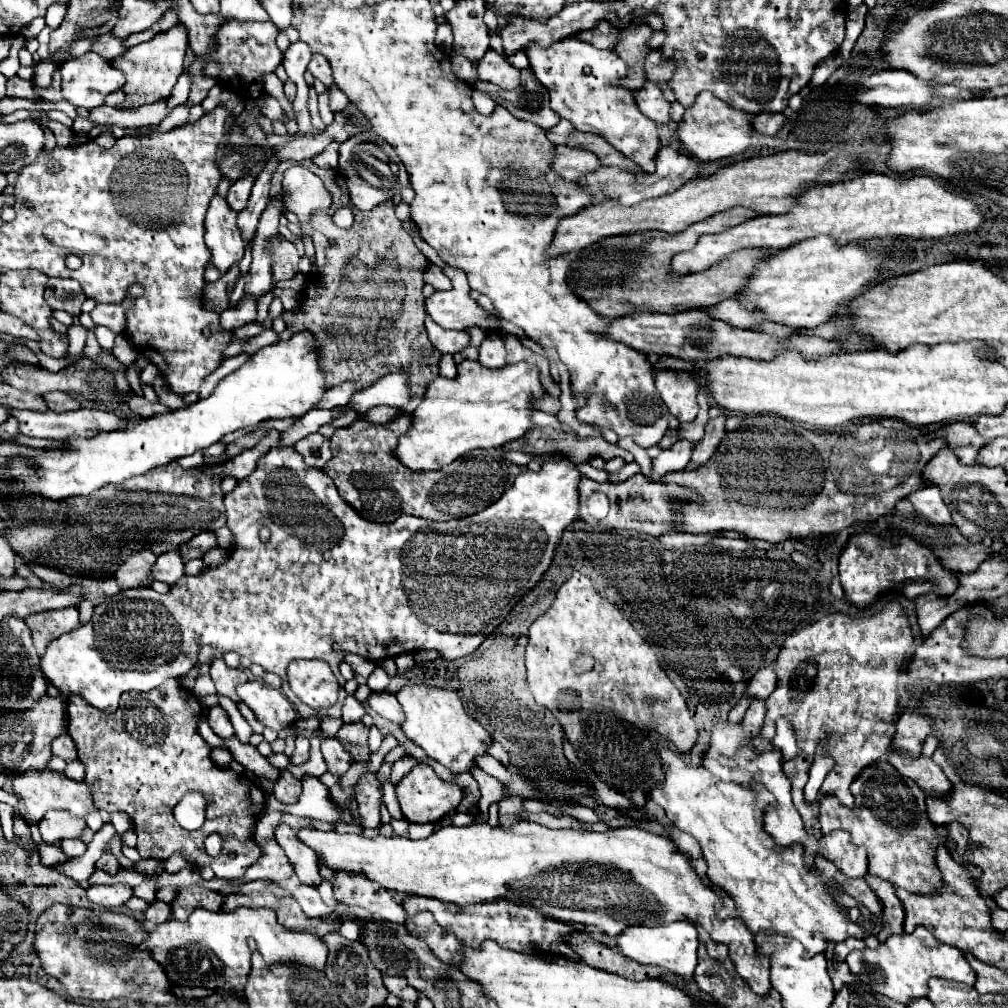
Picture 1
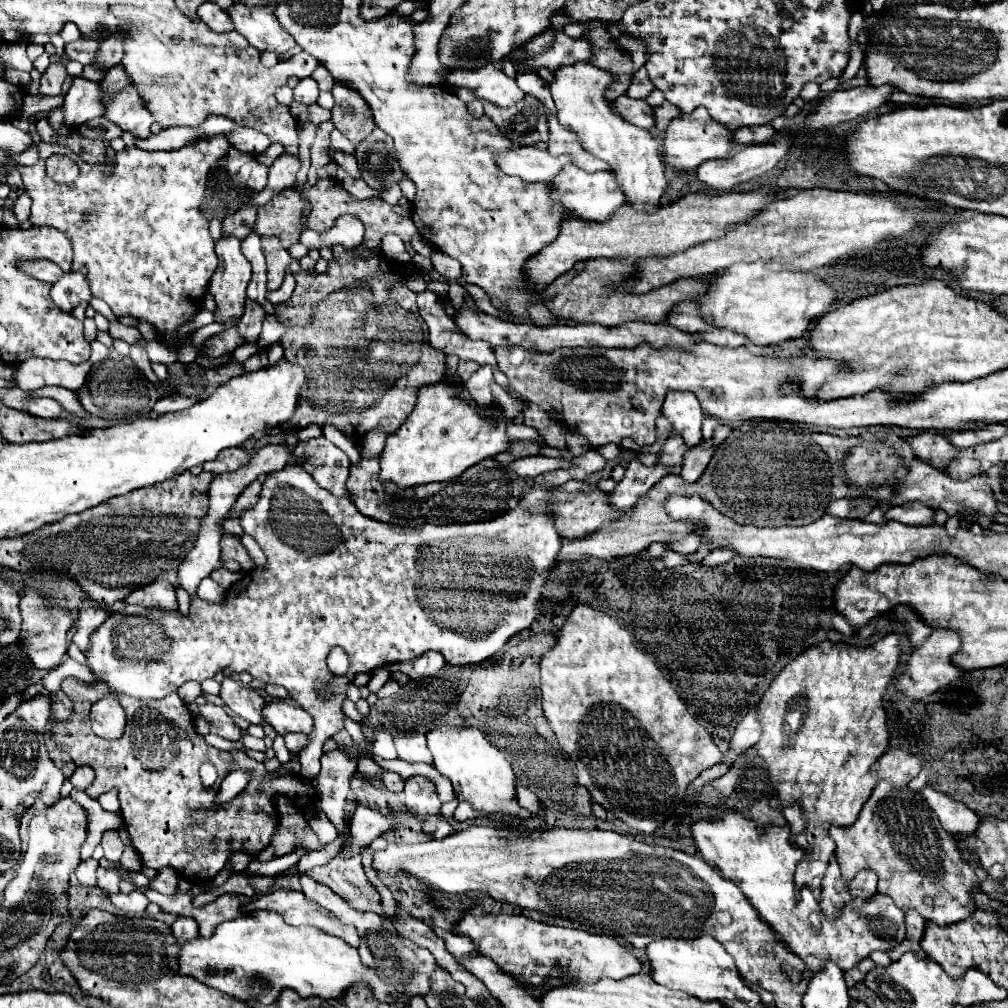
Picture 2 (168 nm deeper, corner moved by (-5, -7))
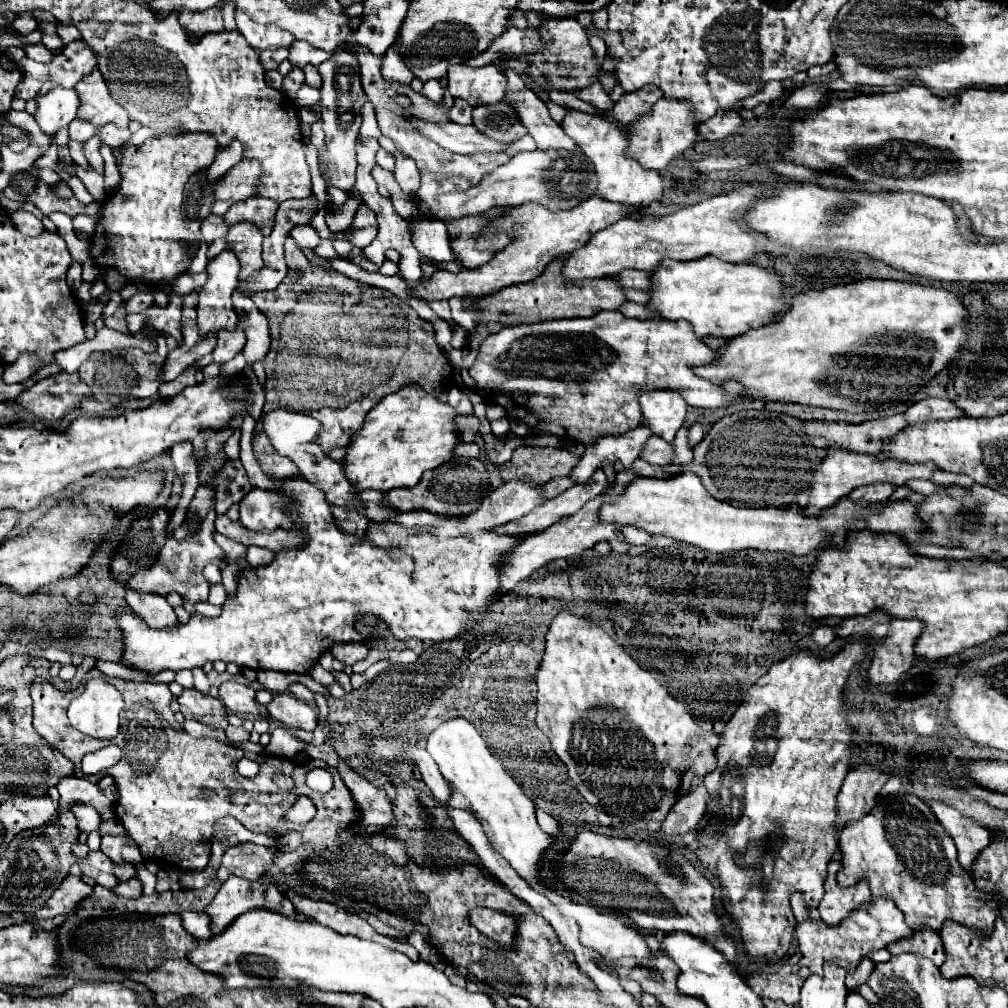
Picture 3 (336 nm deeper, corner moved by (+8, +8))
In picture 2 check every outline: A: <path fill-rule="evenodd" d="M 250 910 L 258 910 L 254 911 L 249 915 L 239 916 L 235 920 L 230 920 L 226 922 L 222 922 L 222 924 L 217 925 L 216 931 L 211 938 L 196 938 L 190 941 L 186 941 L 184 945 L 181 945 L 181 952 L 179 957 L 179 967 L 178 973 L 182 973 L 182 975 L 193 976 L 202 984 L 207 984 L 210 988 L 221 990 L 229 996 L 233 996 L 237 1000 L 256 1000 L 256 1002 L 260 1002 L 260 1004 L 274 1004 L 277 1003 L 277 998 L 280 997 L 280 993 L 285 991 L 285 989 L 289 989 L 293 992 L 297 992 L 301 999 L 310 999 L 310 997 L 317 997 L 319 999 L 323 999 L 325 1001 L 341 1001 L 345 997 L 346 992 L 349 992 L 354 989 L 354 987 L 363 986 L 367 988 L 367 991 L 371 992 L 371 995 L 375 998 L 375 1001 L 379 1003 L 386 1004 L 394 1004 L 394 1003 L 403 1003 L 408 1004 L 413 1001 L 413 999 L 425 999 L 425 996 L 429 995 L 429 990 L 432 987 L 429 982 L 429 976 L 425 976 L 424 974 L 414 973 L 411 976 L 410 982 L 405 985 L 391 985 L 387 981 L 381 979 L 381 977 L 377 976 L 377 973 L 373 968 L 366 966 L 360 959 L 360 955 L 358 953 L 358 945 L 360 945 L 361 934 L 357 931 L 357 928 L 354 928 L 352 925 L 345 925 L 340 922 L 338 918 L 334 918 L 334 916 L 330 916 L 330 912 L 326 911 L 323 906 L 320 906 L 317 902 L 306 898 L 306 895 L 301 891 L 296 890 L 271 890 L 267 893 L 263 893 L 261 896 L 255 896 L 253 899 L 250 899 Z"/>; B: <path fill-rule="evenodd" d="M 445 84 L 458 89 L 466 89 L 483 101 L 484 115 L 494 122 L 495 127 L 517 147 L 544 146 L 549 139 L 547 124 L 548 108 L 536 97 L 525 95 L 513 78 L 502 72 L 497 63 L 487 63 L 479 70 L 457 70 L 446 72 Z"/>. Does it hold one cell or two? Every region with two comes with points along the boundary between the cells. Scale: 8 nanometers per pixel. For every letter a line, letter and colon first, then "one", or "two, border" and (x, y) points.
A: two, border (258, 910), (275, 911), (292, 925), (306, 924), (317, 927), (340, 937), (356, 949)
B: two, border (525, 96), (507, 107), (500, 107), (497, 104), (483, 101)

